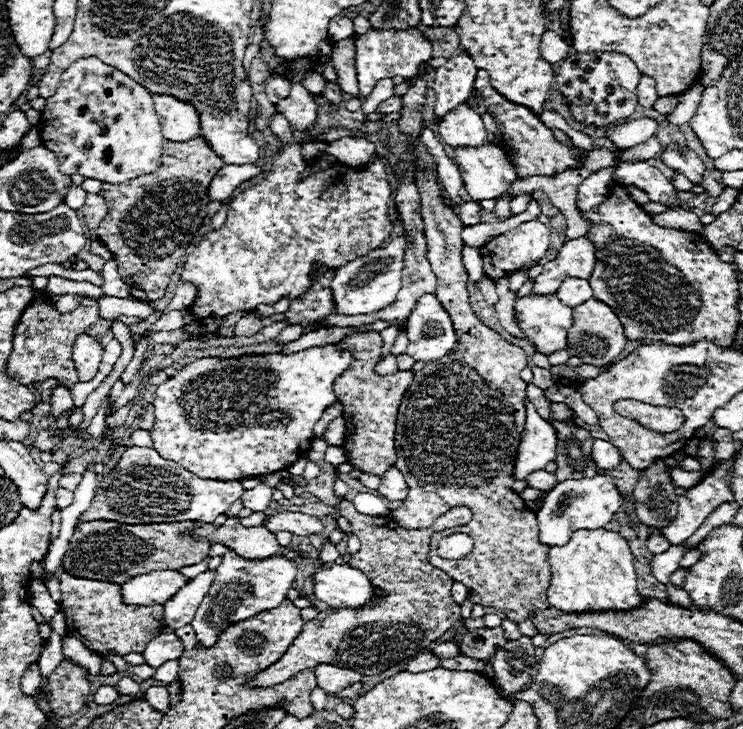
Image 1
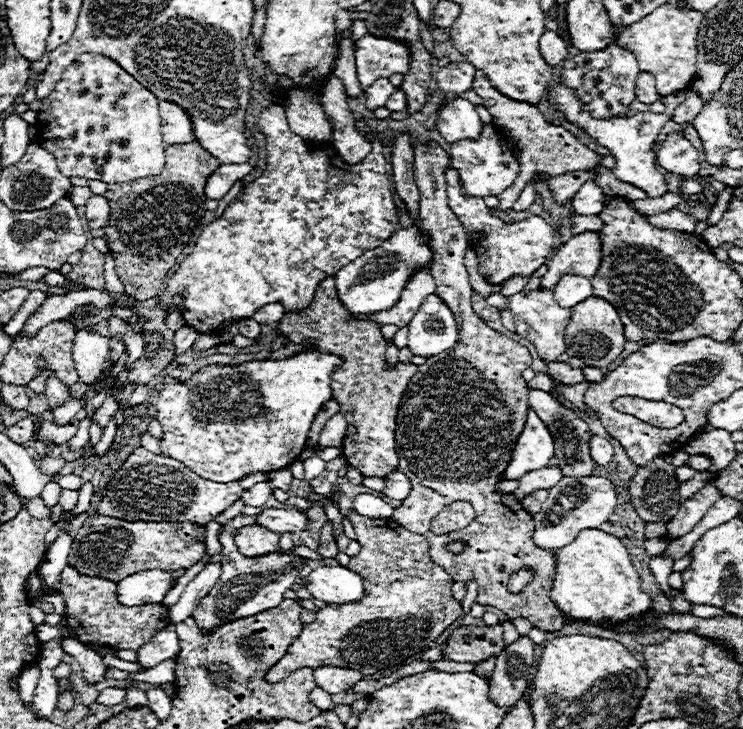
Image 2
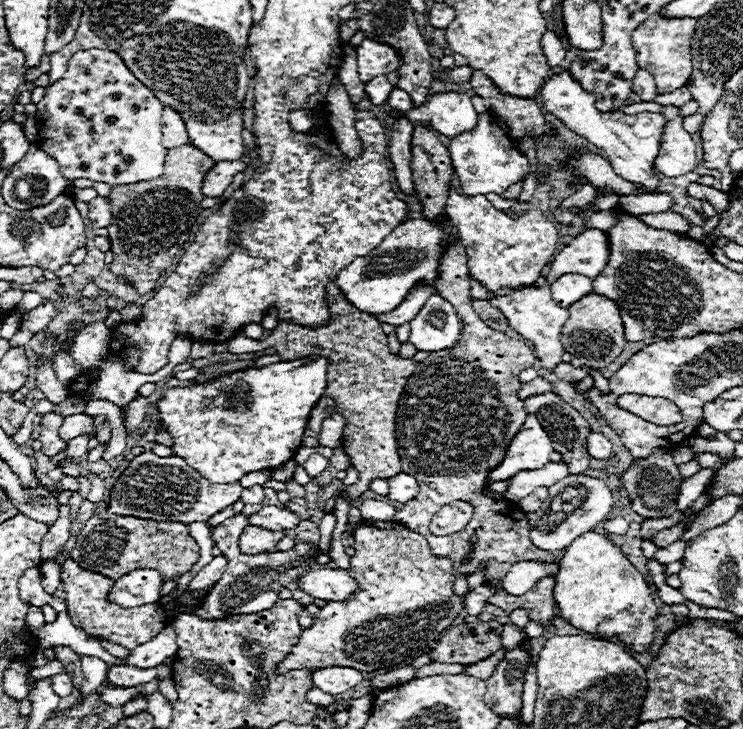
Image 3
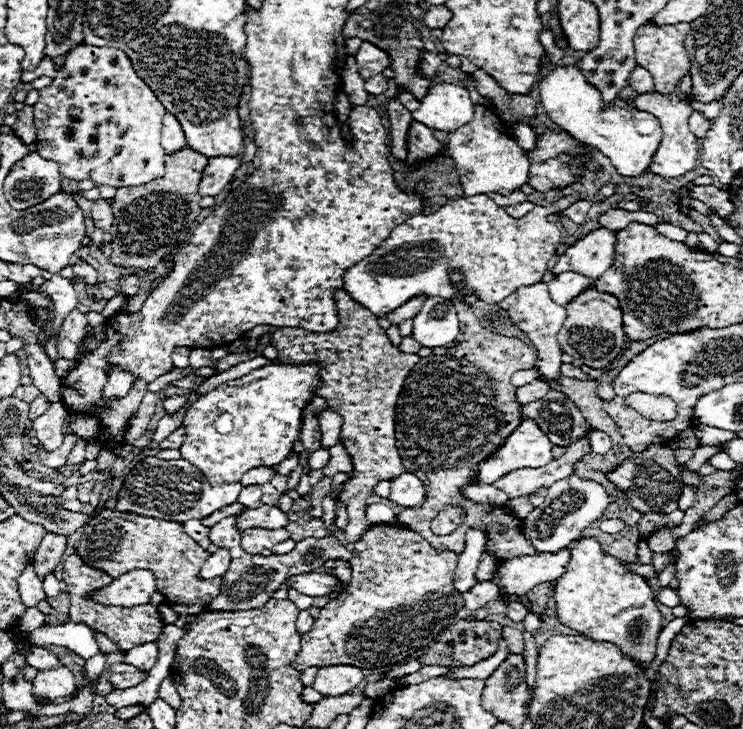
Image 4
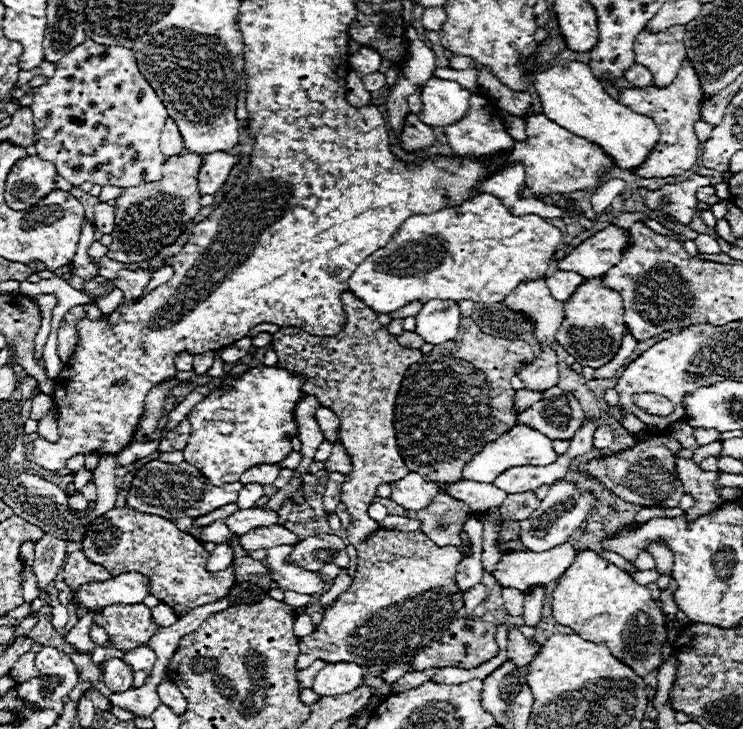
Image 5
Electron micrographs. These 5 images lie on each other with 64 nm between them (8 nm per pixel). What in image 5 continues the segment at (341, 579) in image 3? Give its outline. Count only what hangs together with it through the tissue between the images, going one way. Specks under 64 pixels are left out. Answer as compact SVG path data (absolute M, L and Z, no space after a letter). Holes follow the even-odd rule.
M282 544L266 550L266 558L262 564L268 568L268 574L278 582L282 590L294 590L300 594L322 594L326 590L326 582L320 574L300 568L296 562L286 562L292 554L292 546Z

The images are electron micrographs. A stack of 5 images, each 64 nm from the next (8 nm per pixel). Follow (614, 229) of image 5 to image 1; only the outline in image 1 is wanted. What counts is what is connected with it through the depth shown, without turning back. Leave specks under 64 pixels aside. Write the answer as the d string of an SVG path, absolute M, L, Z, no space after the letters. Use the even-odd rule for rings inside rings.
M588 236L568 240L554 260L544 264L544 272L536 278L534 294L556 294L564 278L590 278L596 266L596 248Z

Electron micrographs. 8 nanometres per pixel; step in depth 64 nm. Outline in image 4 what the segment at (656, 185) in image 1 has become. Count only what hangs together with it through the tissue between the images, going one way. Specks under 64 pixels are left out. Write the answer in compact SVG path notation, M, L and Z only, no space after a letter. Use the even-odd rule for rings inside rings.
M574 64L558 66L542 76L538 80L538 92L548 118L580 142L598 148L622 176L640 176L646 172L646 166L652 162L662 140L662 128L656 116L648 112L630 112L616 104L604 104L600 90L596 90Z

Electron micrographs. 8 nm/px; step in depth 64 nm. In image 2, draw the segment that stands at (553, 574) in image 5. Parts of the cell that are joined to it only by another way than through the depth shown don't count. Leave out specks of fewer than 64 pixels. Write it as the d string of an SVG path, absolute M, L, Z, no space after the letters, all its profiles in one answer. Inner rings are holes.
M520 568L520 570L516 570L516 572L510 576L510 580L508 580L508 590L510 590L512 594L518 594L518 592L522 592L522 590L530 584L532 578L534 578L534 570L532 570L532 568Z

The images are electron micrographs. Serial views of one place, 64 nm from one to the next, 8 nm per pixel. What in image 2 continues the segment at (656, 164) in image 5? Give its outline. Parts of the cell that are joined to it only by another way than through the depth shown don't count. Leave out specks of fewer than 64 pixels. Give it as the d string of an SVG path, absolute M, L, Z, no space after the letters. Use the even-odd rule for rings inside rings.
M672 132L658 148L658 166L672 174L694 176L700 170L700 160L690 140L680 132Z

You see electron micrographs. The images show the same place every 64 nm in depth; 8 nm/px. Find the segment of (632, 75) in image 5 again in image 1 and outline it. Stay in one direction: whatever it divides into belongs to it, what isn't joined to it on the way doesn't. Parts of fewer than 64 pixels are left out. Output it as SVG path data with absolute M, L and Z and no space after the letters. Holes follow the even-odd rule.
M642 74L638 88L636 88L636 96L638 96L638 104L642 104L644 108L652 108L652 104L658 100L658 92L656 92L656 82L652 82L654 78Z

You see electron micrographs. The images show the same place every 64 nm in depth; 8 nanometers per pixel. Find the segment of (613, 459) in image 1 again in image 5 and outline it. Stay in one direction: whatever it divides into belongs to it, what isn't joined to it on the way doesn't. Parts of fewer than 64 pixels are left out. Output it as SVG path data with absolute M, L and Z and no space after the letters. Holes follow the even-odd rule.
M608 426L596 428L596 432L594 432L594 448L604 450L604 448L608 448L612 444L612 440L614 440L614 434L612 434L612 430Z

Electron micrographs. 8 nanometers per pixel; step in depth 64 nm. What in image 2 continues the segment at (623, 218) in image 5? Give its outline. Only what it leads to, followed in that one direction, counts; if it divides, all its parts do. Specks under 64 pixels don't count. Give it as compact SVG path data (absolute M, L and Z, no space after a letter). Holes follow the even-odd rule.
M668 210L664 214L654 214L648 216L648 222L652 222L652 226L658 228L666 228L666 230L684 230L684 232L694 232L696 220L690 214L684 214L680 210ZM572 214L574 218L574 224L572 224L572 232L574 234L582 234L586 230L600 230L604 226L604 222L600 222L598 216L578 216L578 214Z

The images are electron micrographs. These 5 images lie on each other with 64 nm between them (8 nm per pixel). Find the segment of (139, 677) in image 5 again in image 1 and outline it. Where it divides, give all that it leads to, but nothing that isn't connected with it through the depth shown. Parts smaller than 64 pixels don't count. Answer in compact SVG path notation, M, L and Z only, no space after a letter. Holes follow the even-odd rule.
M168 628L162 634L158 634L156 638L152 638L152 642L148 642L142 656L148 666L156 668L156 666L164 664L166 660L178 660L182 652L184 652L184 646L182 646L180 638L174 634L174 630Z

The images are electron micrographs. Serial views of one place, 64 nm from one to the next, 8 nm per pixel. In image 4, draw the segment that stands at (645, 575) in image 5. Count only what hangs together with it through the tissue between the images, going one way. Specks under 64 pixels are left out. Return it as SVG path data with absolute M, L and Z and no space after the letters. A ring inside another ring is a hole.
M674 549L666 554L654 553L652 557L652 563L655 567L656 574L660 574L663 568L668 565L673 558L676 558L676 556L678 556L678 552L676 552Z

